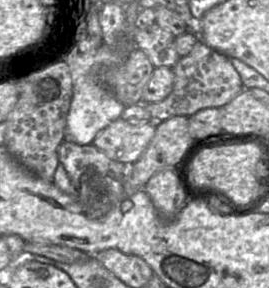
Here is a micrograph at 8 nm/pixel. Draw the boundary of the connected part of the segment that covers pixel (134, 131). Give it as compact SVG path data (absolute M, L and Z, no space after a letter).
M122 118L101 129L92 144L110 159L131 165L155 135L156 121L128 122Z

